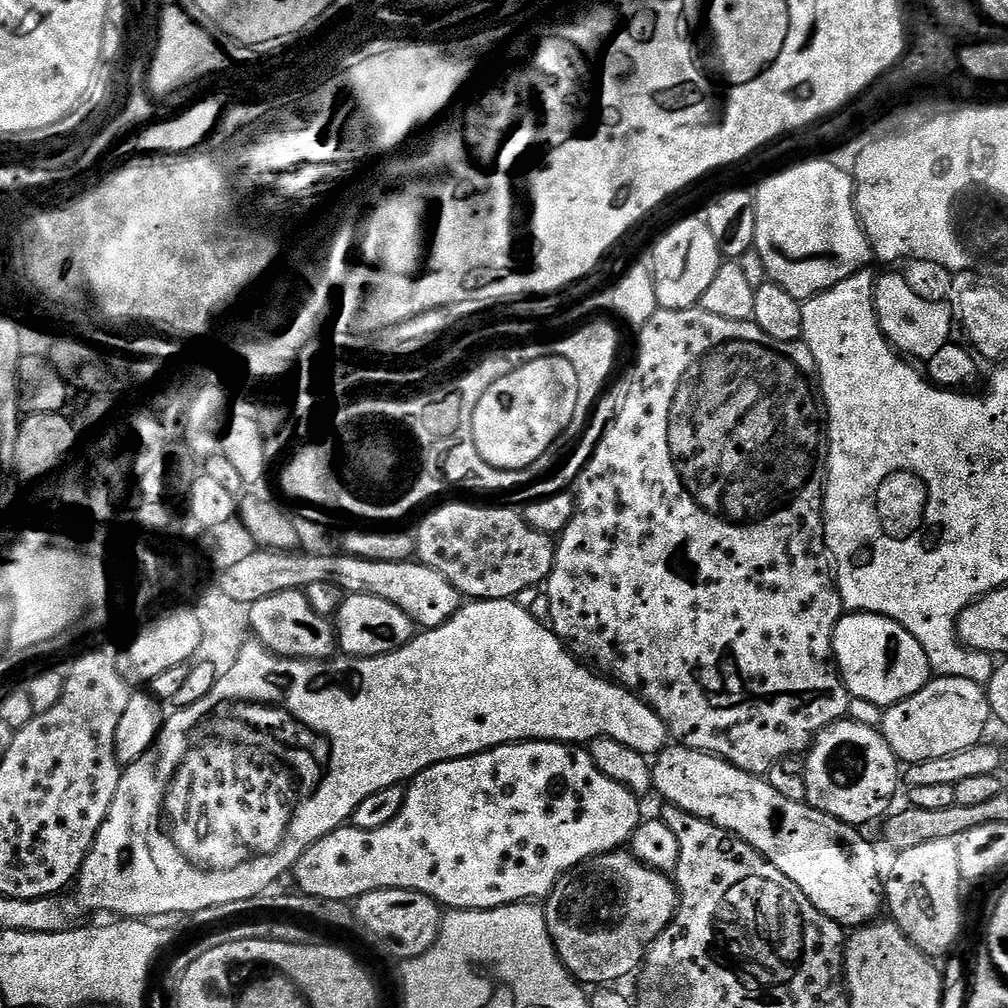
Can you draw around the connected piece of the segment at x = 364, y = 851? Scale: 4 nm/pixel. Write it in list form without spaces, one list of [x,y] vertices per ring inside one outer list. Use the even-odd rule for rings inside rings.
[[[525,740],[523,744],[503,744],[497,748],[493,748],[490,752],[480,752],[477,756],[470,756],[467,760],[447,760],[441,764],[430,766],[421,776],[416,777],[414,783],[407,789],[404,798],[404,809],[398,814],[398,818],[394,818],[394,822],[390,822],[378,830],[362,830],[361,828],[345,826],[331,832],[324,840],[319,840],[319,842],[305,854],[303,860],[301,860],[294,869],[294,877],[296,876],[296,884],[300,887],[297,889],[299,889],[303,895],[322,898],[323,900],[347,900],[352,902],[361,896],[370,894],[374,890],[410,890],[411,892],[417,892],[418,894],[426,894],[431,900],[435,900],[436,903],[440,905],[441,909],[455,910],[458,912],[485,912],[491,908],[501,908],[502,906],[510,906],[511,904],[540,902],[551,894],[554,890],[554,886],[561,880],[561,878],[563,878],[563,876],[577,871],[581,866],[587,864],[593,856],[605,856],[608,852],[623,849],[625,845],[631,841],[636,827],[640,825],[642,819],[640,804],[641,801],[633,794],[633,792],[626,790],[626,786],[618,786],[618,782],[614,782],[614,778],[606,778],[606,774],[602,774],[602,770],[598,770],[598,766],[594,766],[592,755],[583,747],[573,746],[571,744],[558,744],[555,740]]]

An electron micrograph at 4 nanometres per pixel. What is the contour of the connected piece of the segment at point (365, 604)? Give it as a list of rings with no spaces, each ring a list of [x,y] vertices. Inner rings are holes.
[[[370,594],[345,595],[335,614],[334,627],[339,651],[345,657],[358,660],[389,656],[399,648],[404,648],[414,638],[412,619],[402,614],[394,602],[386,602],[386,598],[374,598]]]

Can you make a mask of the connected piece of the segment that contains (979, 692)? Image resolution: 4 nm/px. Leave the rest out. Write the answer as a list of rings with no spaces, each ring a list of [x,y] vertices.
[[[936,676],[929,680],[926,686],[922,686],[918,694],[883,709],[882,731],[890,750],[894,750],[896,759],[909,765],[930,762],[930,758],[946,758],[950,754],[970,750],[985,739],[984,731],[988,728],[988,720],[992,719],[992,707],[985,685],[970,682],[970,678]]]

